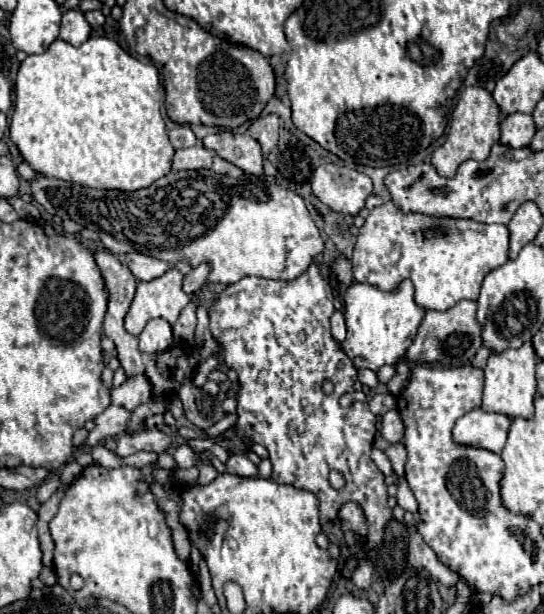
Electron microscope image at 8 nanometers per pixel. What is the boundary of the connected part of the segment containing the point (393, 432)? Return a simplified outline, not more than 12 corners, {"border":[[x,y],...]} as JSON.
{"border":[[395,409],[381,417],[381,435],[389,443],[403,437],[403,421]]}

